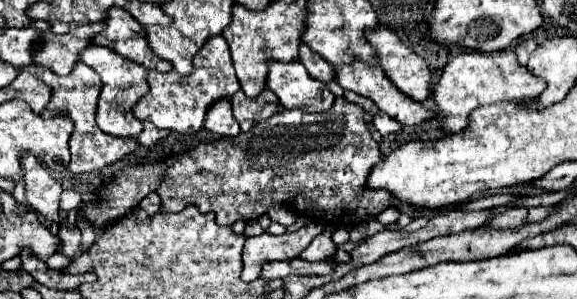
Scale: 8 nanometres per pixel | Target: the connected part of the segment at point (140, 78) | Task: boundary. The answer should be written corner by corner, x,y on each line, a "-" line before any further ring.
88,45
80,53
80,61
92,67
102,79
102,91
100,91
98,109
96,109
98,127
104,133
114,137
136,137
142,131
142,123
134,117
132,107
148,91
146,69
138,67
138,63
130,63
128,59
122,59
120,55
114,55
114,51
110,51
108,47
98,47
98,45

